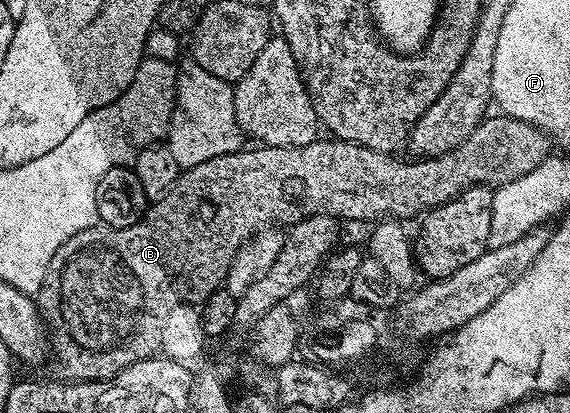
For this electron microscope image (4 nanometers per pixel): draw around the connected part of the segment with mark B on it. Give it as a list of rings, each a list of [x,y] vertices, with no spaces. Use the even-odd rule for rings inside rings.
[[[490,115],[481,121],[472,131],[472,135],[468,135],[468,139],[464,139],[464,143],[460,143],[460,147],[442,153],[439,157],[414,159],[418,161],[412,162],[411,165],[406,161],[397,161],[397,156],[378,153],[375,149],[366,149],[362,145],[353,145],[350,141],[339,141],[337,139],[329,139],[330,141],[316,139],[307,145],[267,144],[265,147],[254,147],[258,149],[243,147],[237,153],[222,154],[218,158],[208,159],[207,162],[200,163],[199,166],[179,172],[178,182],[159,201],[153,202],[143,213],[142,218],[136,223],[132,223],[132,227],[117,229],[99,223],[72,235],[56,251],[56,255],[52,255],[52,263],[48,263],[48,275],[44,275],[44,283],[38,288],[36,294],[36,304],[42,314],[42,320],[48,326],[48,341],[52,346],[52,357],[58,360],[58,365],[62,368],[61,376],[71,381],[107,381],[120,371],[132,367],[132,363],[155,356],[162,347],[164,322],[168,320],[169,313],[175,307],[181,305],[201,306],[213,292],[223,288],[228,271],[232,267],[232,259],[236,259],[236,251],[244,242],[249,241],[259,229],[269,226],[271,223],[278,223],[274,221],[282,220],[286,221],[285,223],[293,223],[302,220],[307,212],[305,203],[302,201],[286,202],[286,192],[289,191],[290,185],[295,185],[298,189],[310,189],[310,205],[314,208],[311,210],[325,211],[338,219],[347,217],[350,221],[377,223],[383,219],[405,219],[404,217],[414,216],[417,218],[419,215],[435,209],[437,205],[443,205],[454,197],[459,197],[465,189],[471,189],[474,185],[497,187],[504,183],[512,183],[512,179],[520,179],[520,175],[528,175],[528,171],[540,167],[540,163],[544,163],[544,159],[551,156],[551,137],[540,127],[505,115],[497,116]]]

